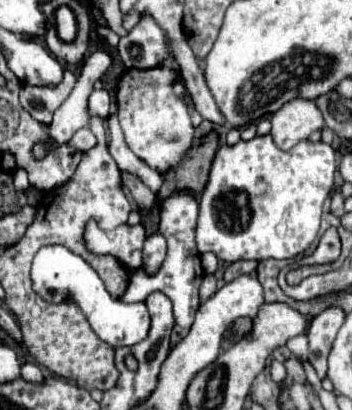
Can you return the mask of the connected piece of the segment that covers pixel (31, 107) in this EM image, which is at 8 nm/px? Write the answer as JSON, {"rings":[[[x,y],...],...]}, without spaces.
{"rings":[[[65,71],[65,77],[57,87],[23,85],[23,89],[21,89],[21,105],[33,119],[37,119],[43,125],[49,125],[53,113],[69,97],[75,81],[77,81],[77,77],[71,71]]]}

